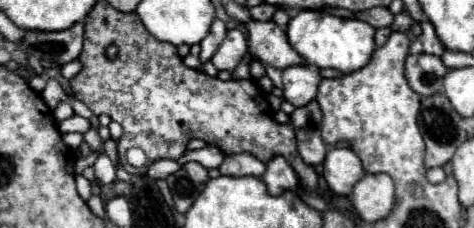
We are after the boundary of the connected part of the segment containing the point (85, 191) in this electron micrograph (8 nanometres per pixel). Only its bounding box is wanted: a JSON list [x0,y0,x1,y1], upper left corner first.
[76,176,92,200]

